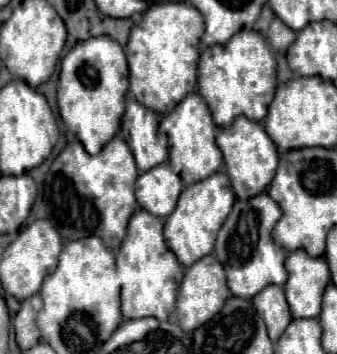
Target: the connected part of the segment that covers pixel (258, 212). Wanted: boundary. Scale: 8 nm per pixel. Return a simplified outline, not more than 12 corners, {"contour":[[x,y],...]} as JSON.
{"contour":[[266,192],[236,200],[216,238],[228,288],[284,284],[272,240],[282,210]]}

